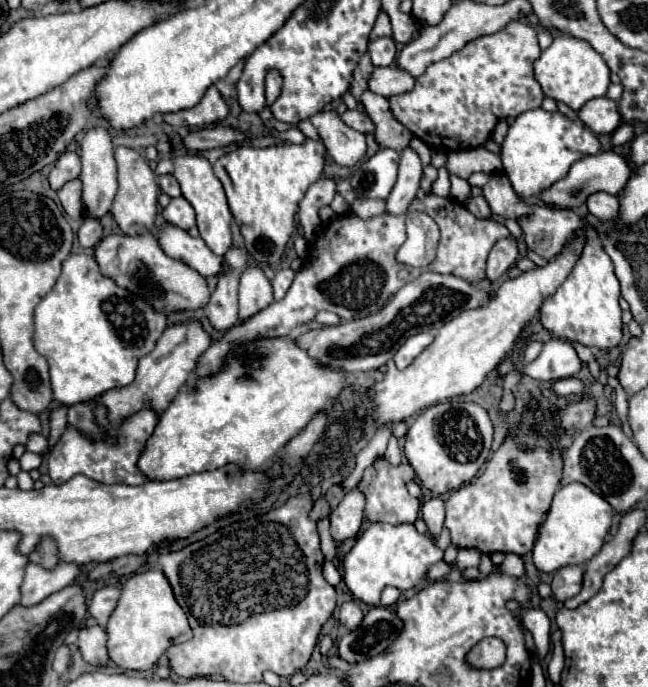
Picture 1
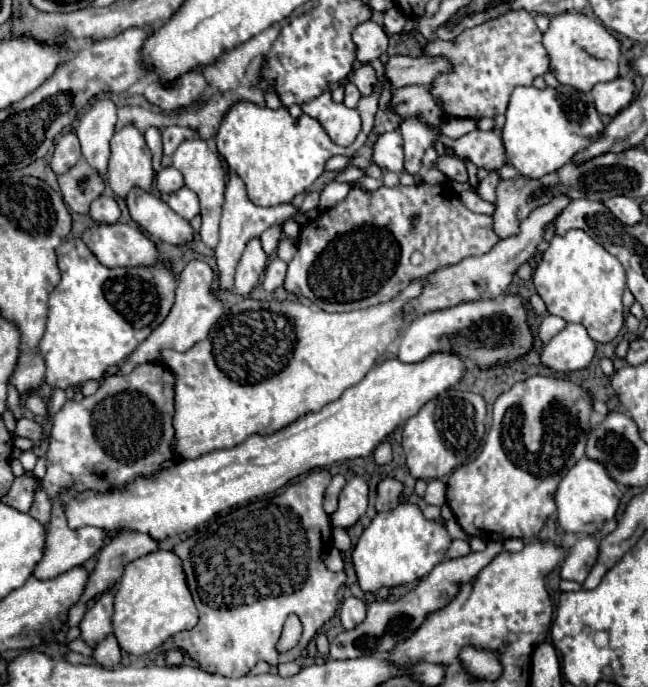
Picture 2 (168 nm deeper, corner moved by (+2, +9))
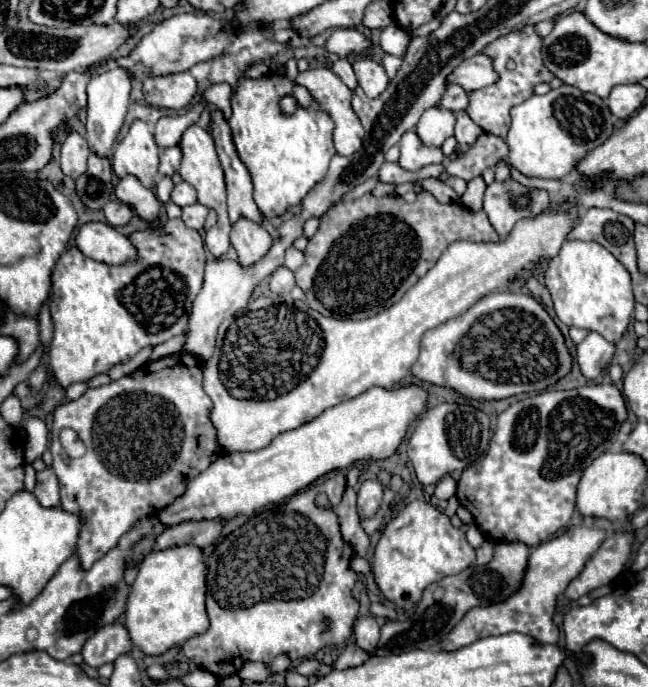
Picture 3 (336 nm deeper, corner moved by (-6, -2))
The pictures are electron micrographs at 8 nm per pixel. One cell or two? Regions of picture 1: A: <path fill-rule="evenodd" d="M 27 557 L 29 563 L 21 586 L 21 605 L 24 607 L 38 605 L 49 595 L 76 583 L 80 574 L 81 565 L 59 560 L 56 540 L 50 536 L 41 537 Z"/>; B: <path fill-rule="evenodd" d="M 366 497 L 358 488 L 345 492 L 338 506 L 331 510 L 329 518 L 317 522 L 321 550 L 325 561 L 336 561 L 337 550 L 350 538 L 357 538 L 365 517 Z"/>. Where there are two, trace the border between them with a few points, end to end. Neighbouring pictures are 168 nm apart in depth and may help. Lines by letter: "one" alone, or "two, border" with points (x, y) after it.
A: two, border (59, 560), (51, 568), (29, 562)
B: two, border (329, 518), (328, 530), (339, 545)

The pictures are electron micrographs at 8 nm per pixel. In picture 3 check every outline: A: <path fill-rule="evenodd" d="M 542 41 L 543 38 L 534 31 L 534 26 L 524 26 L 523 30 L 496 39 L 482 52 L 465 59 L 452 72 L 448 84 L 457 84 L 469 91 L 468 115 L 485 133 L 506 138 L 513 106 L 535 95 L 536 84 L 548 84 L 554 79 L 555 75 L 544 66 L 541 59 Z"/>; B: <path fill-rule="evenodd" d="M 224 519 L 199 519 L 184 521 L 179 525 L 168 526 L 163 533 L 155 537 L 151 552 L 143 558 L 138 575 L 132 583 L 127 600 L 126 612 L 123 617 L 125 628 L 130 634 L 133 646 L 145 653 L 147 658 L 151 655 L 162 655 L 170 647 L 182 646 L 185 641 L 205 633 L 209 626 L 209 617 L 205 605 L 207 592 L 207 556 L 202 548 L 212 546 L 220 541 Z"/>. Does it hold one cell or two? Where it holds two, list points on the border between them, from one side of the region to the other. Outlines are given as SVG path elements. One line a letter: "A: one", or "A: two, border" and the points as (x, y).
A: two, border (481, 52), (492, 60), (498, 77), (491, 84), (469, 91)
B: two, border (201, 548), (191, 543), (180, 543), (164, 548), (152, 549)

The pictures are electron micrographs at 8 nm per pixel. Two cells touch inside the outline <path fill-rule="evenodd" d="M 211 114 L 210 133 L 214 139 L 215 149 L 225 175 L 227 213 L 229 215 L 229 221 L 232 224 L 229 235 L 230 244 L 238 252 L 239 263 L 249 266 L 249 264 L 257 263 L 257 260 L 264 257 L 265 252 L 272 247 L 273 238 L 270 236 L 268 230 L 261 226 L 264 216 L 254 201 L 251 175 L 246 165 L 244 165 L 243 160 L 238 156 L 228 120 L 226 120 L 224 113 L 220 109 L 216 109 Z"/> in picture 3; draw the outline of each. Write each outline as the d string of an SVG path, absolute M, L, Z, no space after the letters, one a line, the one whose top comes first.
M220 109L211 114L210 133L224 170L229 221L233 224L241 216L247 216L261 224L264 216L254 201L251 175L238 156L228 120Z
M241 216L232 224L229 239L238 252L239 263L245 266L262 259L273 243L268 230L247 216Z

